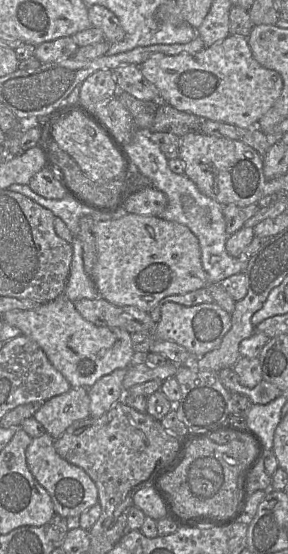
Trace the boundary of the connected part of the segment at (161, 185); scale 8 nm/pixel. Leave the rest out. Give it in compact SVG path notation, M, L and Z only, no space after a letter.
M137 128L131 141L124 147L131 163L136 166L138 171L151 180L155 189L162 191L167 196L168 204L159 217L187 226L198 238L201 262L209 283L220 283L234 274L244 273L249 259L243 255L233 257L228 254L225 248L228 234L222 212L223 206L200 192L195 183L185 174L172 172L168 166L166 156L159 146L150 140L149 132L152 131Z

